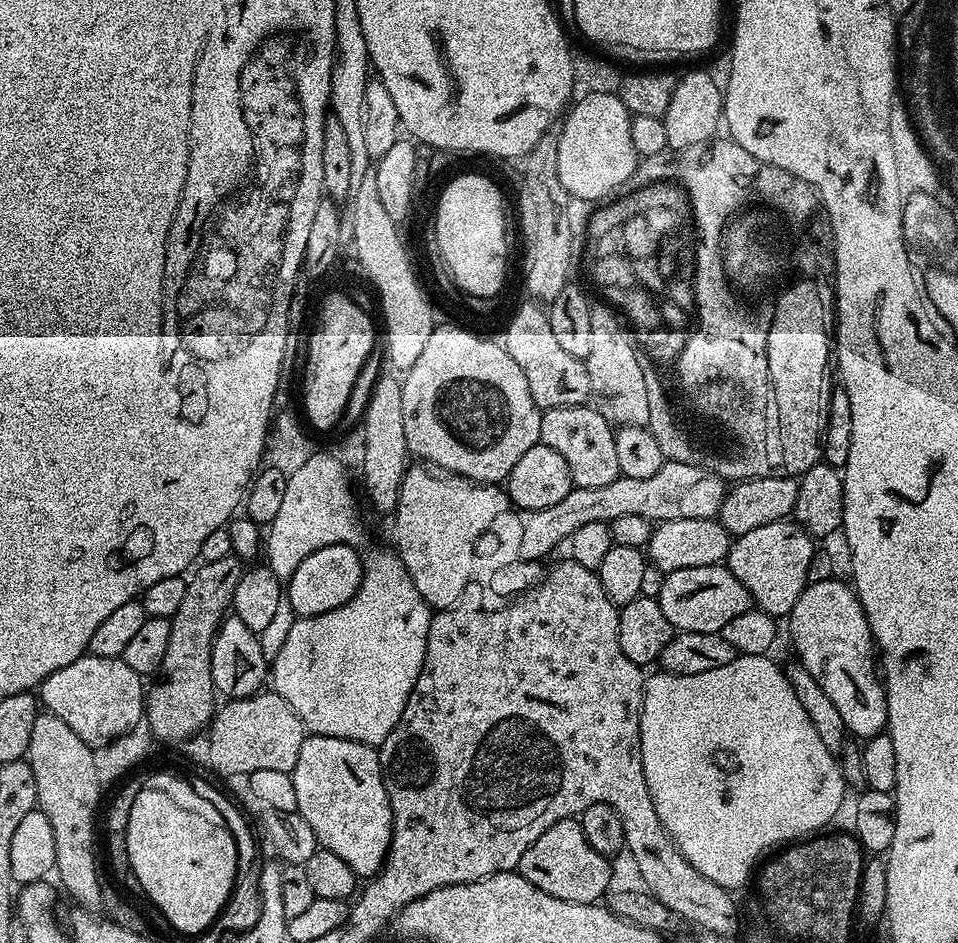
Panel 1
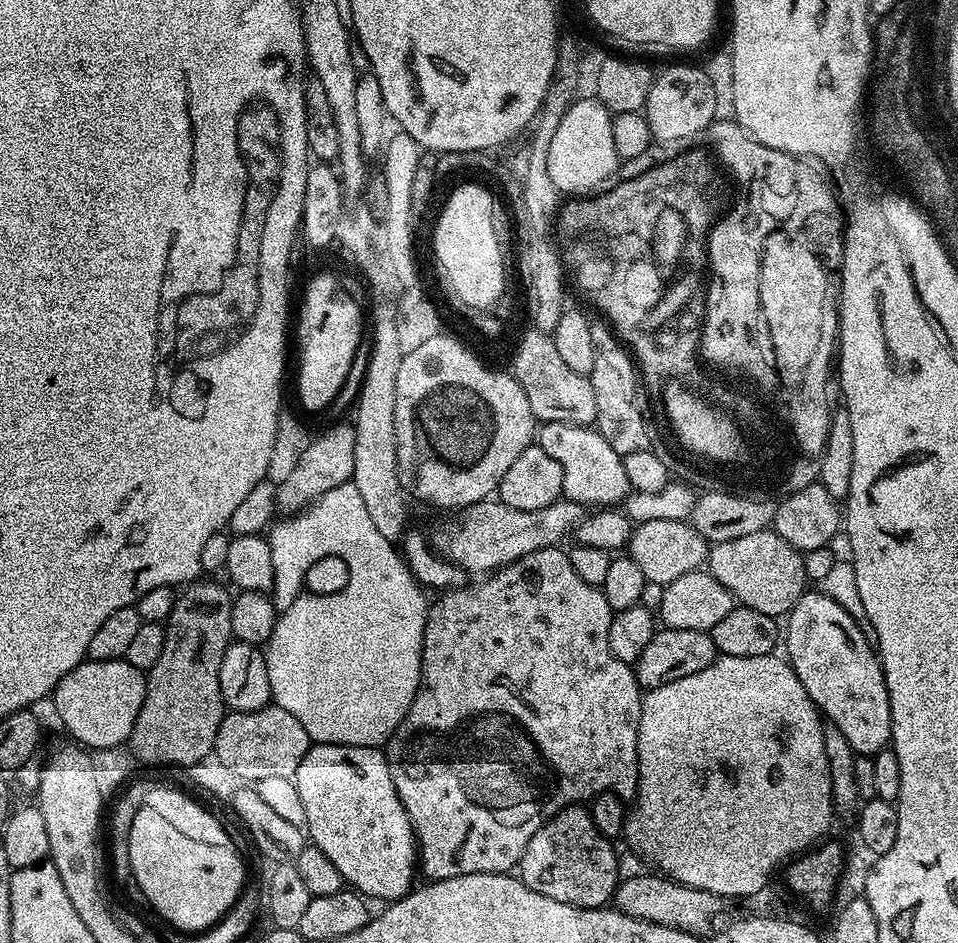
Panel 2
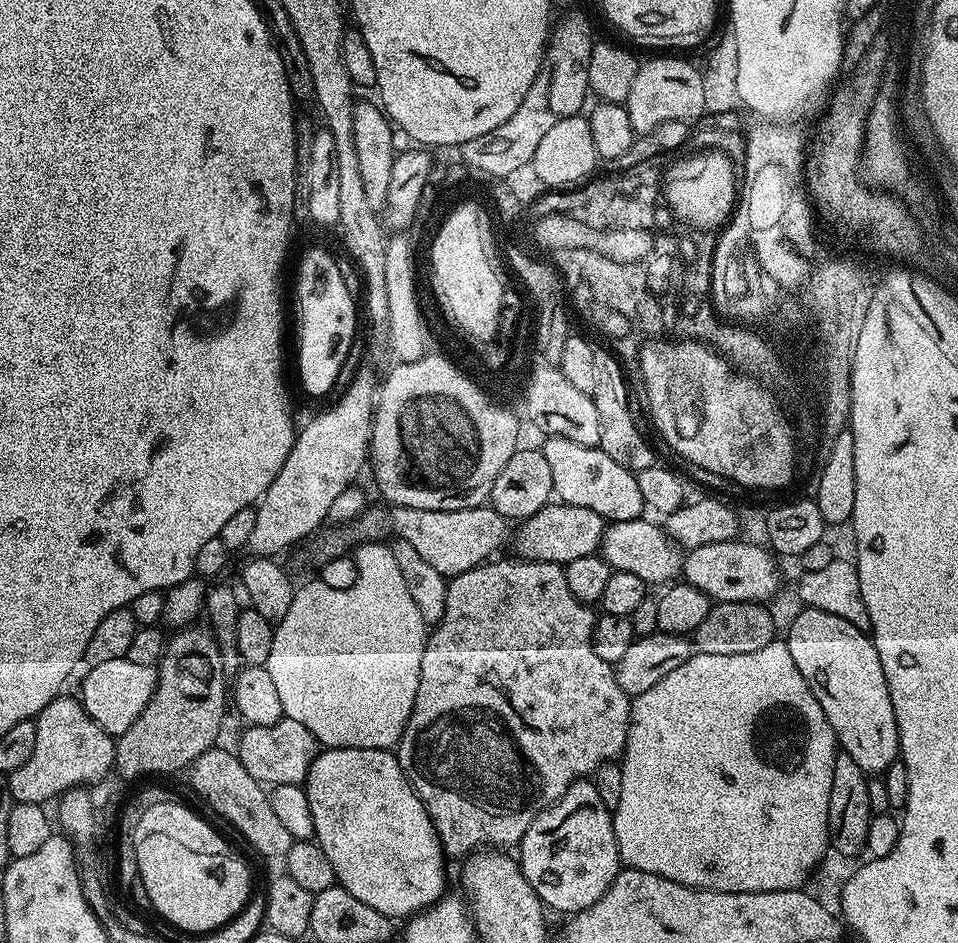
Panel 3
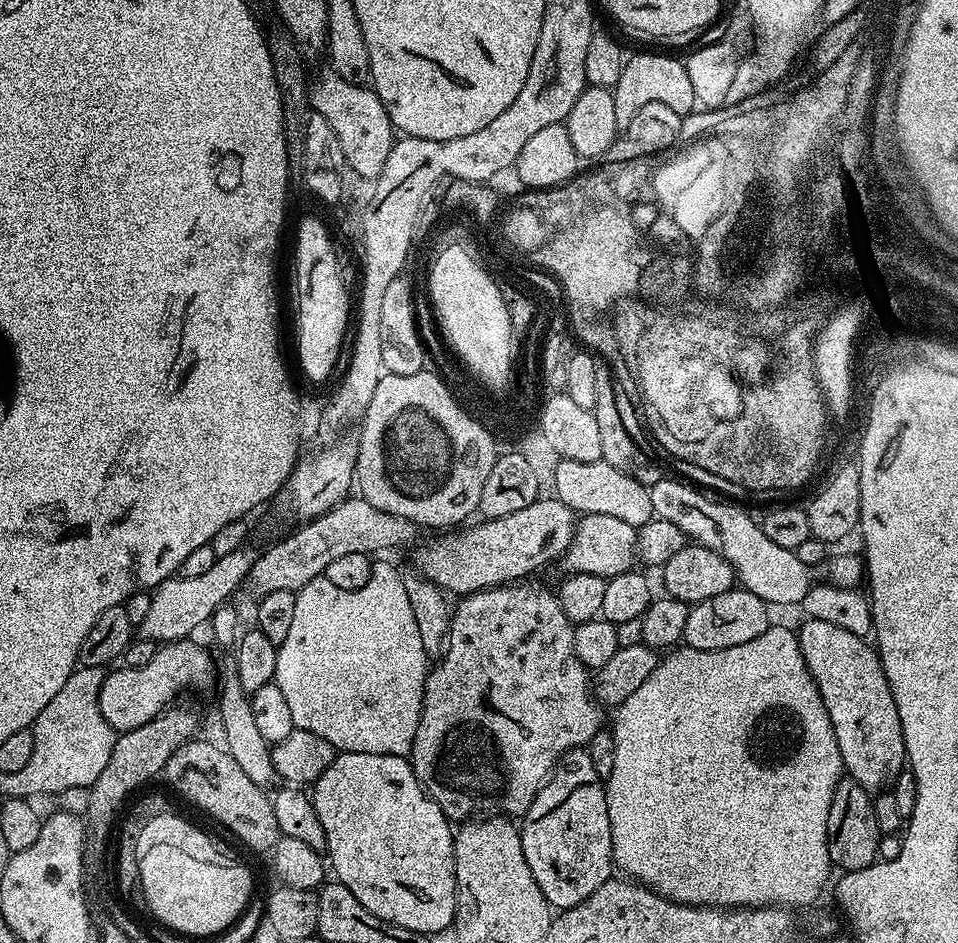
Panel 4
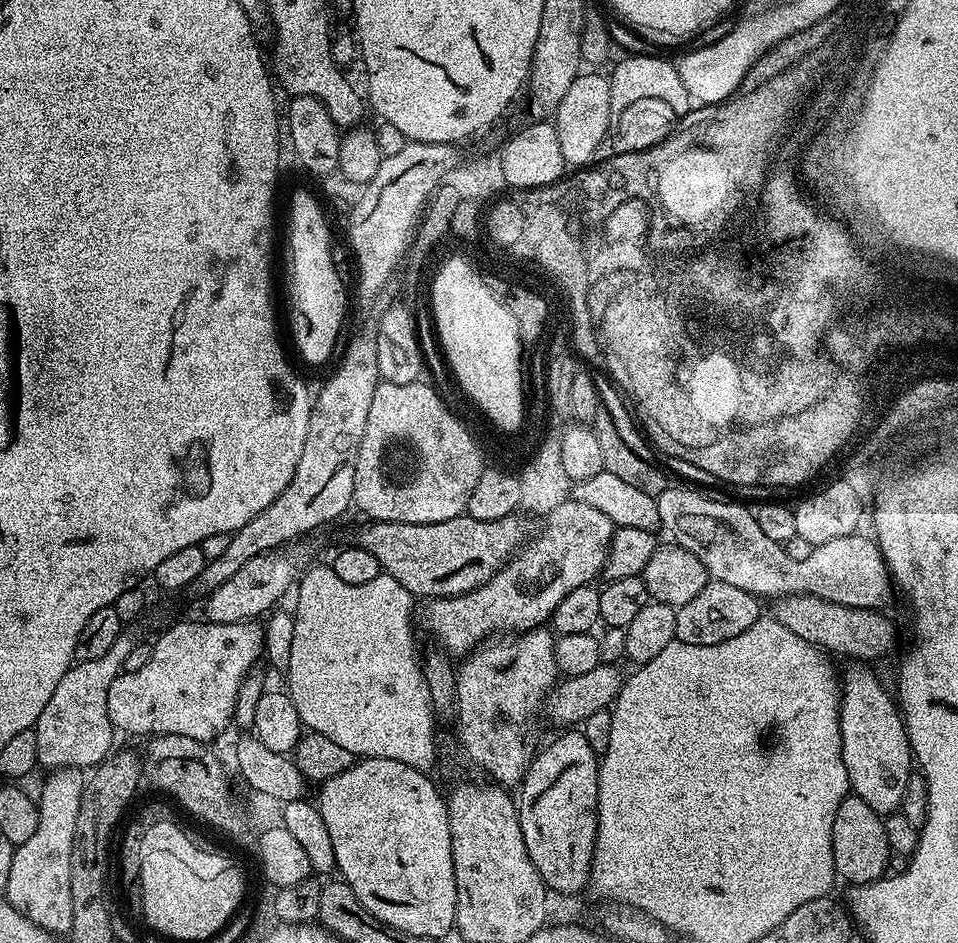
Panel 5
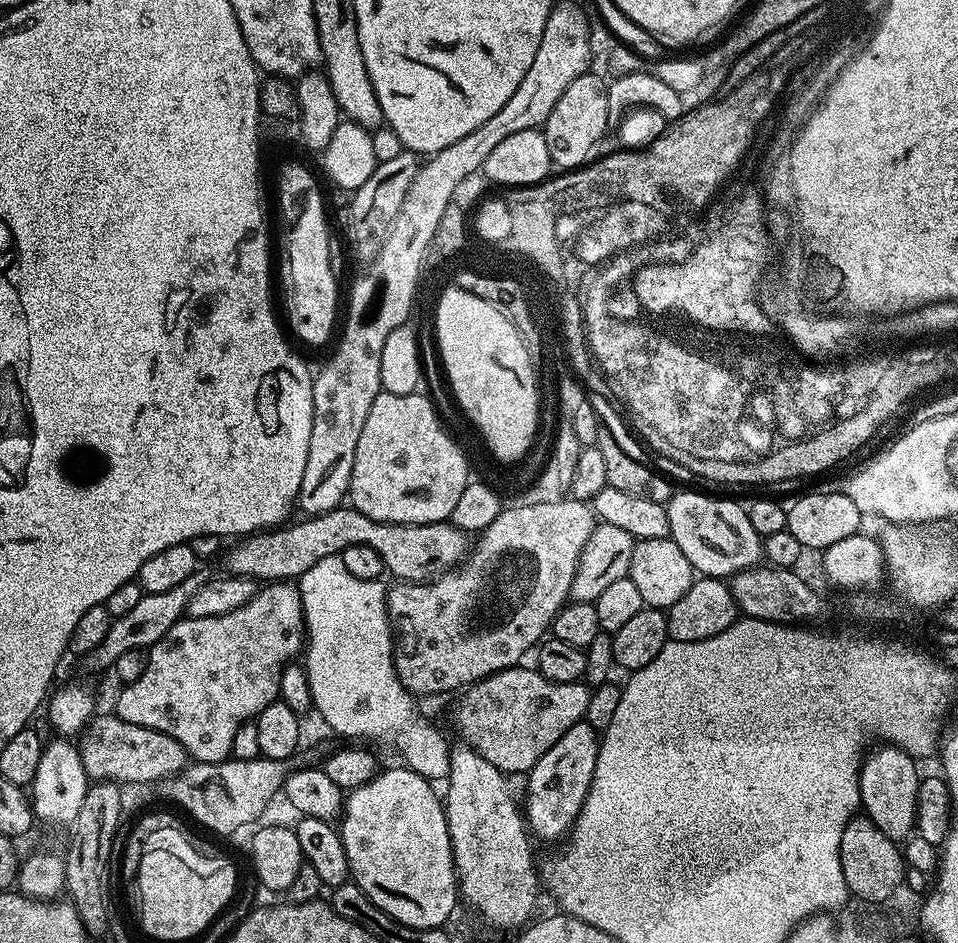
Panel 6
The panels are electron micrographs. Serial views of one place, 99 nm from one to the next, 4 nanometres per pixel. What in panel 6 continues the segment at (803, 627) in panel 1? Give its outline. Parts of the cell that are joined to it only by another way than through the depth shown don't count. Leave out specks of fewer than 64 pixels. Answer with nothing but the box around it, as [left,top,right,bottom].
[860,747,922,842]

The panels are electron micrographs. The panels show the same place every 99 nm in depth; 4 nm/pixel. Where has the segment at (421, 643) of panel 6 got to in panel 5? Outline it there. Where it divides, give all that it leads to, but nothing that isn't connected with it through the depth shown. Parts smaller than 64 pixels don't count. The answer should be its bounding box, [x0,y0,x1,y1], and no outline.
[424,498,614,658]

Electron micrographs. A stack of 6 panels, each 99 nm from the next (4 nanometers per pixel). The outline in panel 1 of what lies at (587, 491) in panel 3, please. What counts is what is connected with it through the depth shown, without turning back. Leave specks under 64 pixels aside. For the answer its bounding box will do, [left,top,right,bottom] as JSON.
[540,406,620,488]

